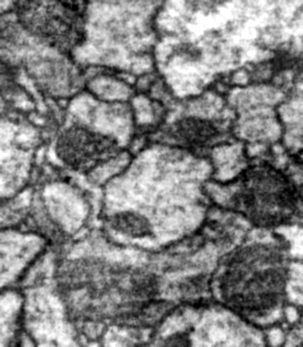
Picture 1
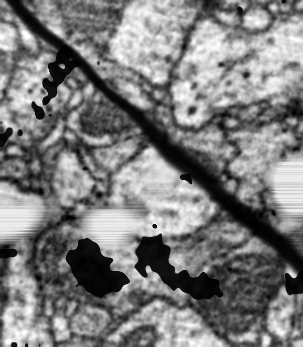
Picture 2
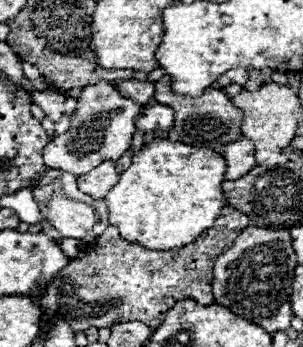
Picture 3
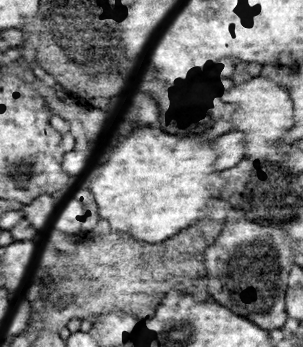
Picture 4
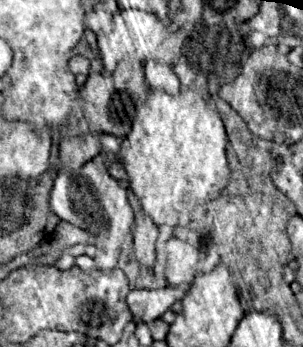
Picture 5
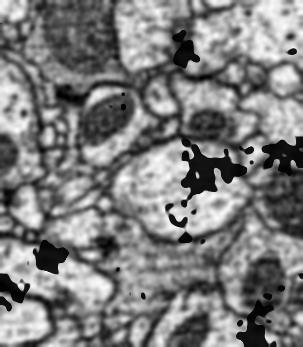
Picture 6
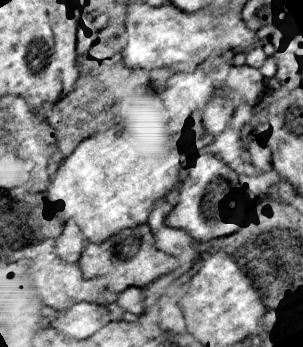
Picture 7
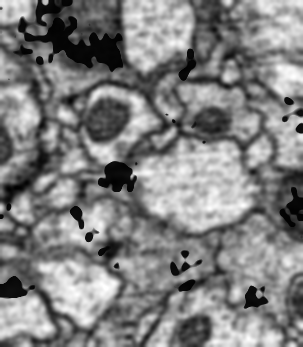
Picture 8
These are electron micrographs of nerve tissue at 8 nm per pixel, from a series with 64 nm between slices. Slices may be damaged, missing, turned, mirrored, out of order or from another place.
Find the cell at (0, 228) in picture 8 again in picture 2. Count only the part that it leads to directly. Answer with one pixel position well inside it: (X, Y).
(17, 169)

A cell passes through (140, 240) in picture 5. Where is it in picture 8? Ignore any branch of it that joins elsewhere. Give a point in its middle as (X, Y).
(59, 197)

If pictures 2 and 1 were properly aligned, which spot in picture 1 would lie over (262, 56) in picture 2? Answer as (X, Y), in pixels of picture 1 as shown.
(236, 23)

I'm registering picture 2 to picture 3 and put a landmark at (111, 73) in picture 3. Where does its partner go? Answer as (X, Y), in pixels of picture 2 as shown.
(128, 75)

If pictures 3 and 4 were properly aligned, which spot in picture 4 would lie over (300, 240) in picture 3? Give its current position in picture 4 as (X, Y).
(291, 235)

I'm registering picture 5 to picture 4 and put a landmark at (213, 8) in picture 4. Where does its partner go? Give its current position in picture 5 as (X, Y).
(20, 57)

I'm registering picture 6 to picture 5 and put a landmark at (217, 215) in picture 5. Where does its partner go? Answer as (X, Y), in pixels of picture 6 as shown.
(130, 248)

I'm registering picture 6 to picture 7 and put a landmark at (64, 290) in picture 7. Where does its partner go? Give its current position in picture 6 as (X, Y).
(285, 114)

